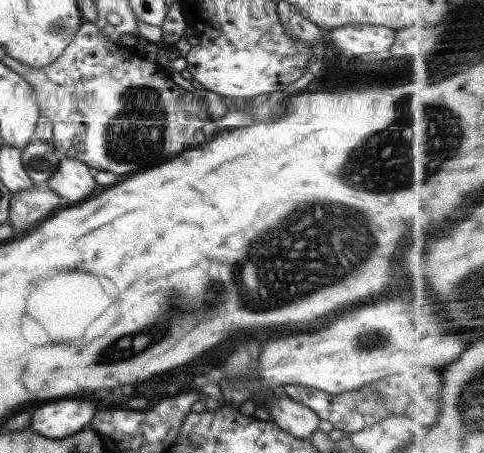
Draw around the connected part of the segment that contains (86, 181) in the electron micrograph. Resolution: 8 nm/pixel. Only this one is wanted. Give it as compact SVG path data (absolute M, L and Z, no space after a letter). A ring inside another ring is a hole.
M62 158L57 172L45 183L53 189L65 203L81 203L89 199L97 187L95 179L89 172L88 165L77 159Z

